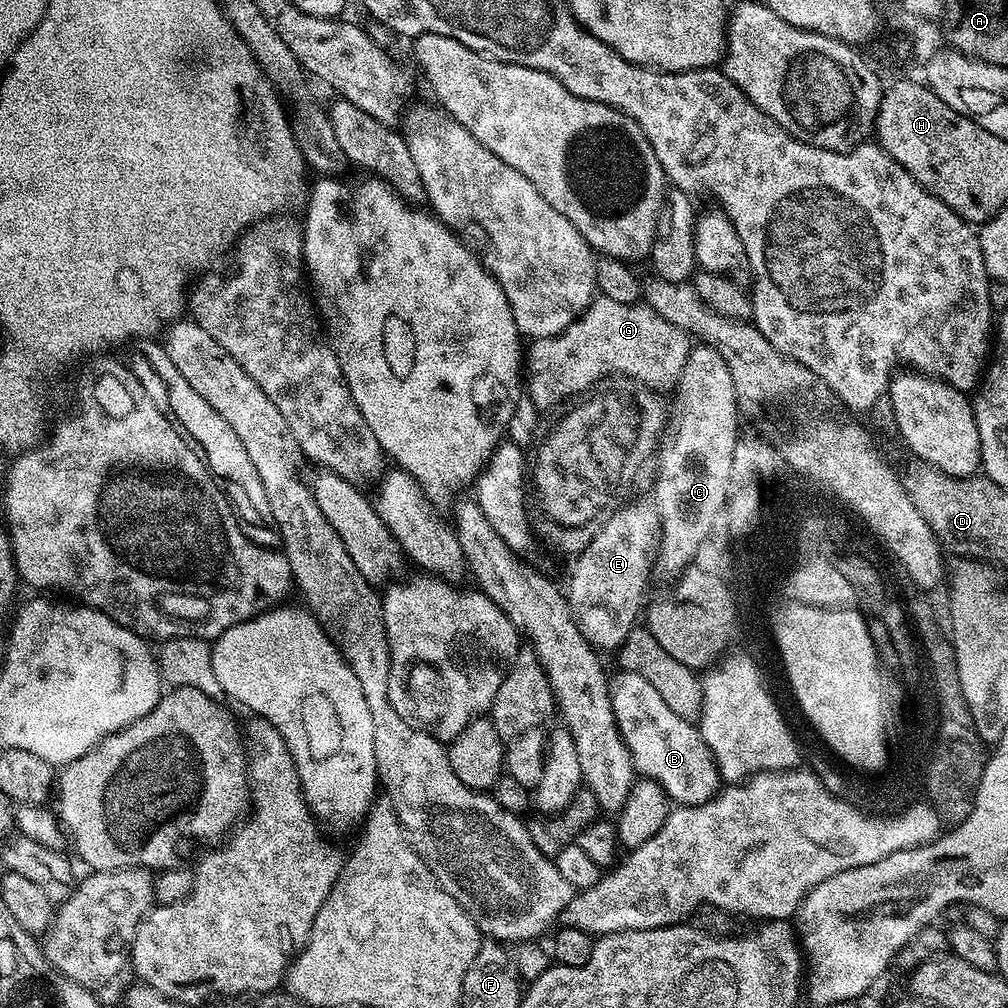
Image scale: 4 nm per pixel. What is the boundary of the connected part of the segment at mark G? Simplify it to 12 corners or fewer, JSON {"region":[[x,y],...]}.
{"region":[[597,295],[526,348],[526,396],[558,407],[626,376],[675,389],[694,340]]}

